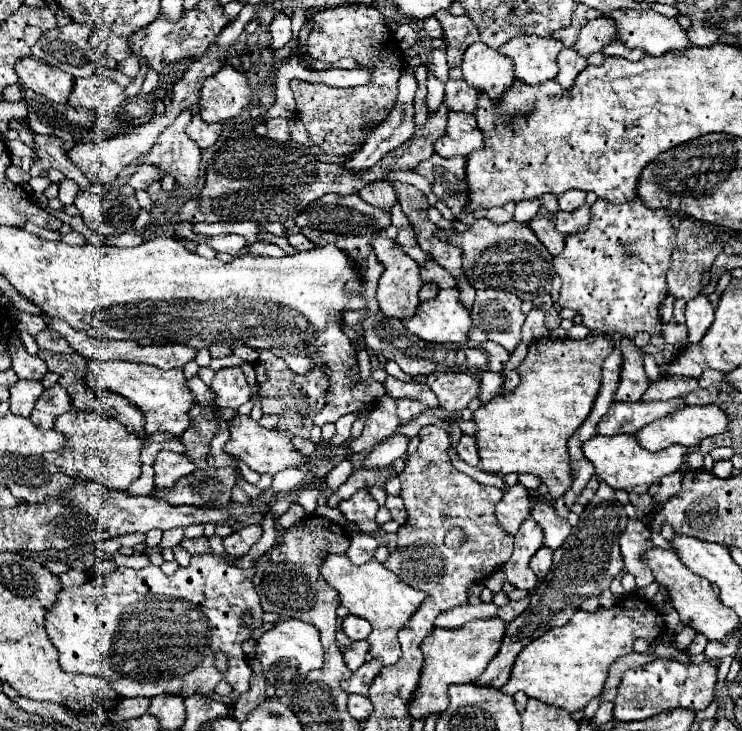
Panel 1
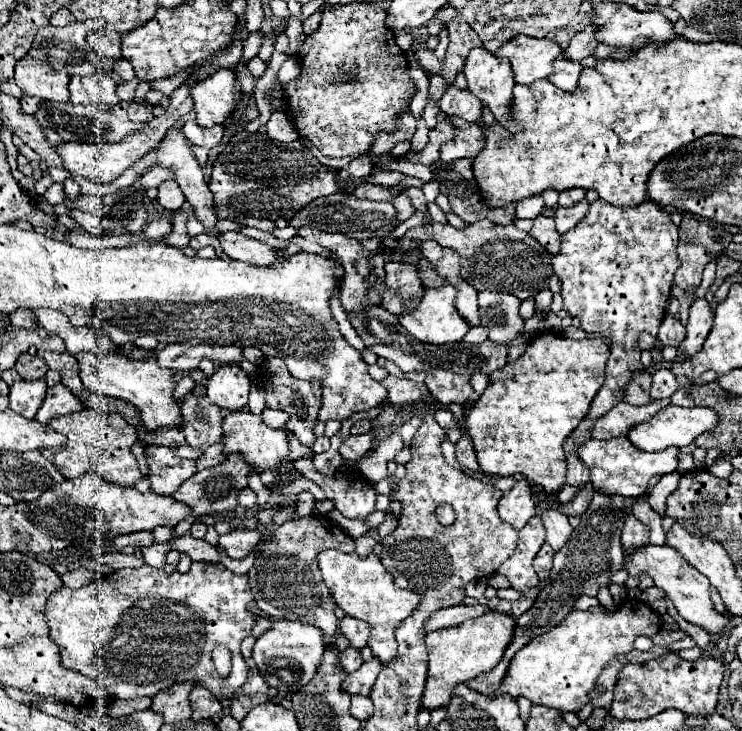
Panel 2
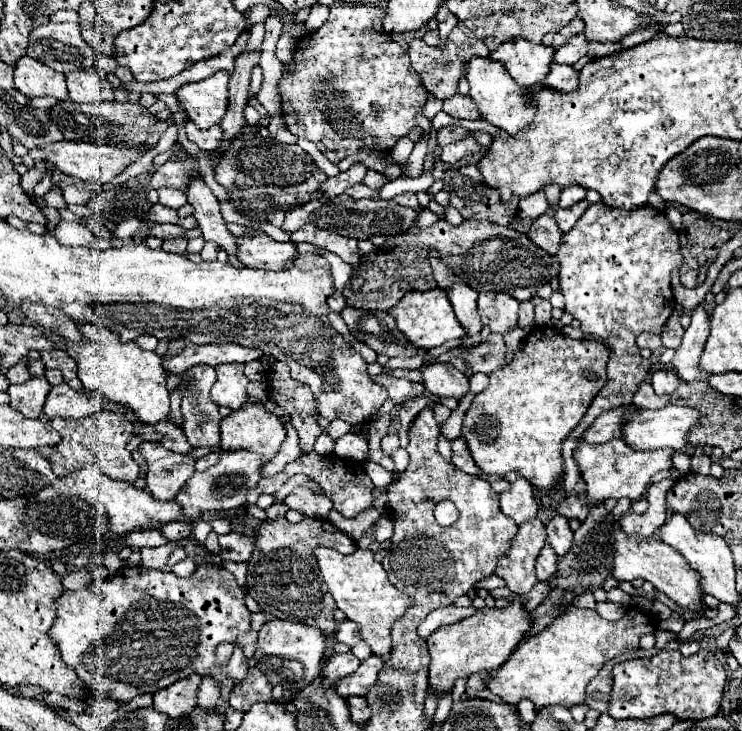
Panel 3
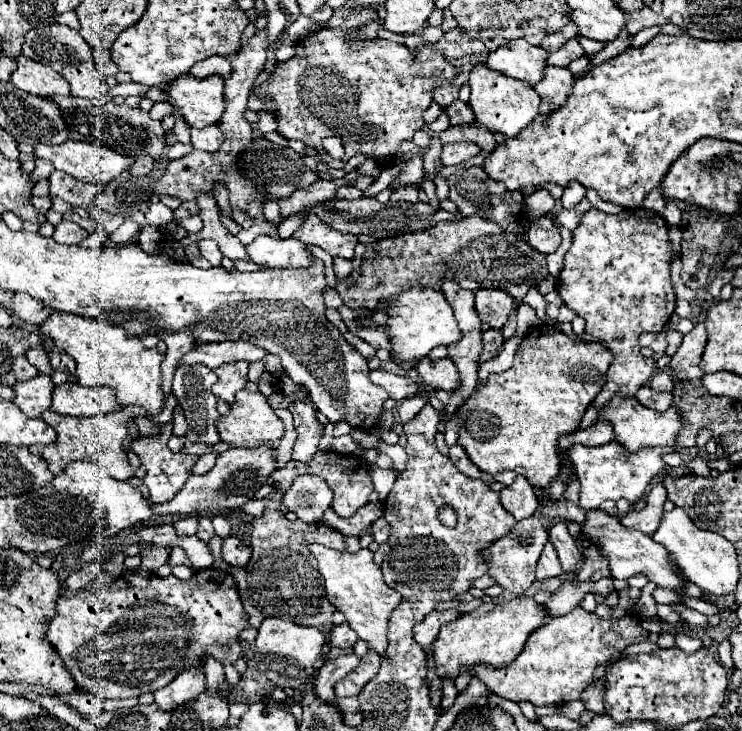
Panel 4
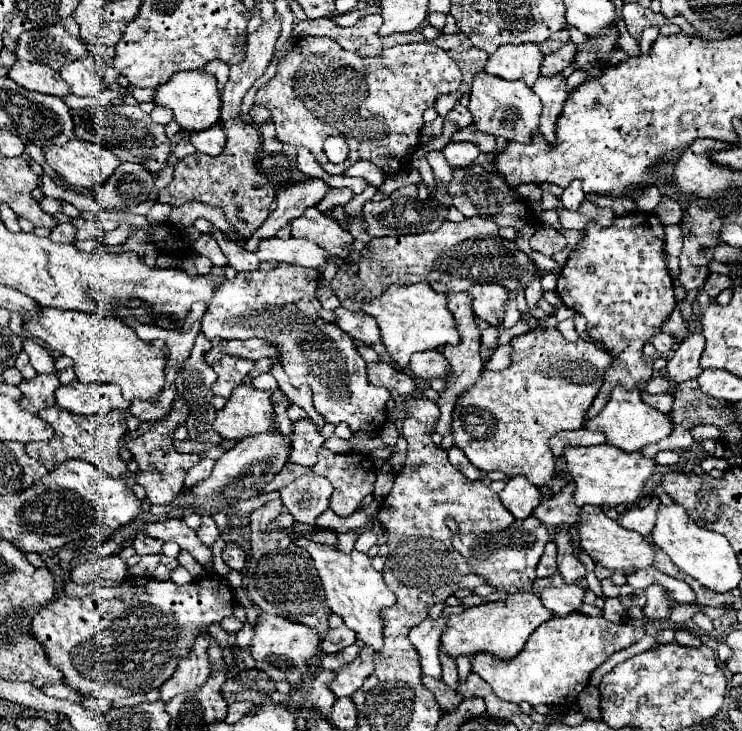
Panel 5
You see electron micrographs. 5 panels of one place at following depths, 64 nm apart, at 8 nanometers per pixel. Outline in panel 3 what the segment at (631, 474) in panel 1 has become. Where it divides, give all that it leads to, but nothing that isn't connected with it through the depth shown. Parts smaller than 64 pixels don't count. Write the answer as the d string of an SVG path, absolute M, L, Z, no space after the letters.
M622 438L610 440L606 444L588 444L578 442L574 448L574 460L578 464L580 476L586 482L586 502L590 506L600 504L608 498L630 498L632 502L640 500L650 486L650 478L656 472L670 470L672 468L672 448L660 448L660 450L632 450Z

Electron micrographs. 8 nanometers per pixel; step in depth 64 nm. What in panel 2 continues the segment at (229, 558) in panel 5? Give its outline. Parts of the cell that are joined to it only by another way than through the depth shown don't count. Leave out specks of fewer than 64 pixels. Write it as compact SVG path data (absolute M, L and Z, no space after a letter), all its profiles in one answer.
M234 530L230 534L220 536L218 546L230 556L230 558L246 558L252 548L258 544L258 540L262 540L262 534L258 530Z

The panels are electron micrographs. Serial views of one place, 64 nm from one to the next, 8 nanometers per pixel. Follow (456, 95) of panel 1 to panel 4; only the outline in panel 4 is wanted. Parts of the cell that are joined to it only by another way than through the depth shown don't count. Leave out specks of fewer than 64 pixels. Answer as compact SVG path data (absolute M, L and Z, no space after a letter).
M456 100L452 106L446 108L446 114L450 118L450 126L460 126L460 124L470 124L476 120L472 108L460 100Z

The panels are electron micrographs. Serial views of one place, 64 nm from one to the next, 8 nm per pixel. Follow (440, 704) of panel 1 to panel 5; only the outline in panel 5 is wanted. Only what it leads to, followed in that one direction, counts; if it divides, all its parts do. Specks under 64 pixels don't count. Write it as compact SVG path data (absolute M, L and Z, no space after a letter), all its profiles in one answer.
M516 592L500 602L486 602L464 610L458 616L450 616L442 632L444 650L456 658L460 654L472 658L476 652L490 652L498 658L514 658L526 644L528 636L546 620L554 616L552 610L544 608L540 596L534 592Z

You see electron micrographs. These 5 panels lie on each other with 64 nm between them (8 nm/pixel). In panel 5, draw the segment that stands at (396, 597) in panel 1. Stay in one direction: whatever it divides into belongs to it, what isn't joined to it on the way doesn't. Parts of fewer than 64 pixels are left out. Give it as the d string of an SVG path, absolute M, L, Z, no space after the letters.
M304 536L296 538L294 544L304 548L312 556L314 566L316 566L318 576L320 576L320 582L322 582L322 588L326 592L326 604L330 606L330 610L334 614L338 614L344 620L344 624L358 634L358 640L362 640L366 646L372 646L374 650L380 650L382 640L384 640L382 638L380 610L384 606L394 604L396 598L386 588L386 584L382 580L382 574L372 568L370 556L364 554L364 552L358 552L358 550L352 550L350 554L344 554L334 546L312 542Z

